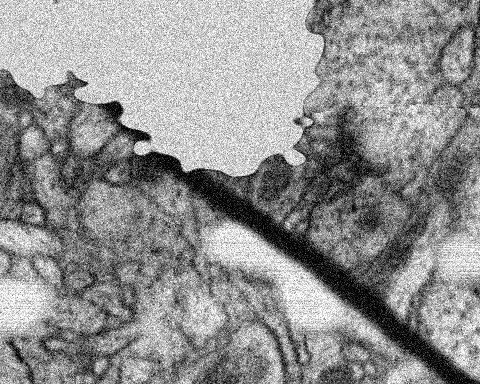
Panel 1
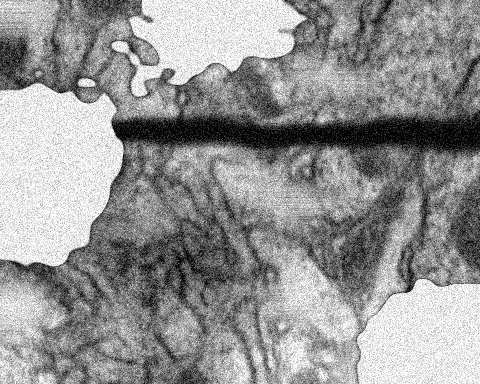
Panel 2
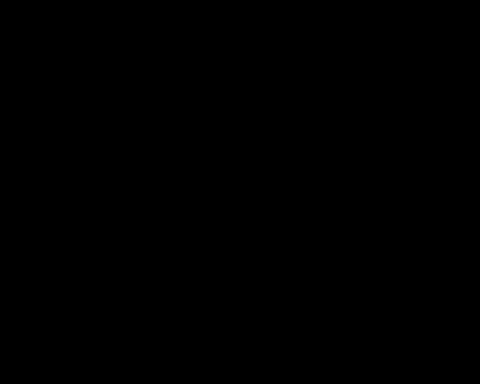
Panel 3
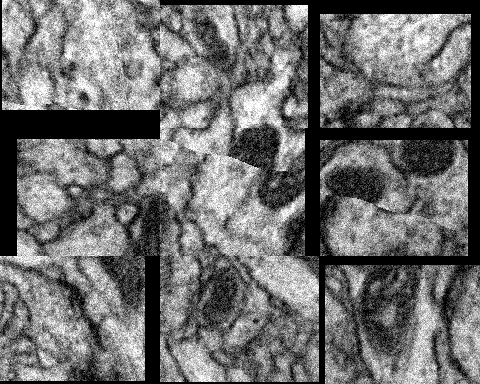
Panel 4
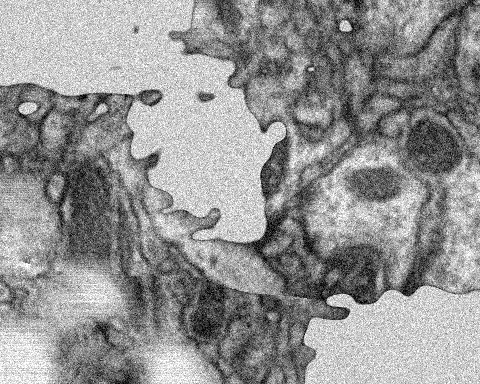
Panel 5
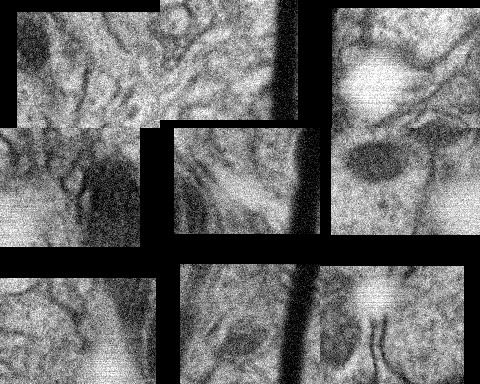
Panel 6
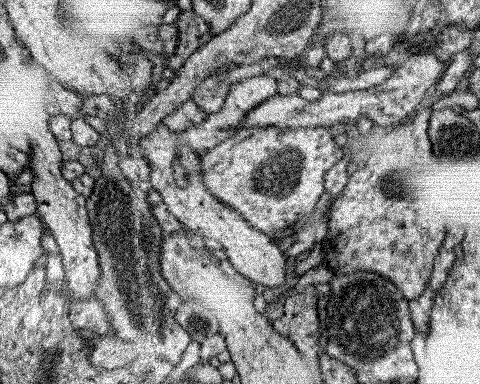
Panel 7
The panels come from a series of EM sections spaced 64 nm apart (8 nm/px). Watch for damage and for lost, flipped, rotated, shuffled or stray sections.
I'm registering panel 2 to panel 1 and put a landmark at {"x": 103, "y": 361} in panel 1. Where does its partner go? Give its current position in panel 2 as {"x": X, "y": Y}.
{"x": 66, "y": 359}

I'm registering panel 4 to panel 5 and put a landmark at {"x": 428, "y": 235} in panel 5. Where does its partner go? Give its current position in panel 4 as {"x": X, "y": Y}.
{"x": 452, "y": 248}

